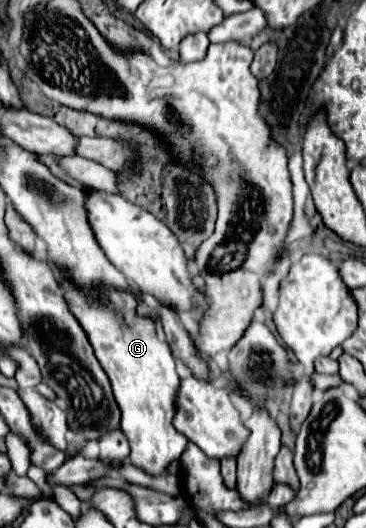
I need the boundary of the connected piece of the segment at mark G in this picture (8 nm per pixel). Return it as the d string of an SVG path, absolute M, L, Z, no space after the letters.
M59 272L59 284L65 292L71 312L89 336L97 360L107 372L115 400L121 408L121 430L131 446L131 464L151 476L167 474L167 468L181 458L189 440L173 426L175 400L179 392L179 376L175 360L165 340L157 336L155 322L151 318L139 318L135 314L137 300L127 292L113 292L111 298L99 304L87 304Z

